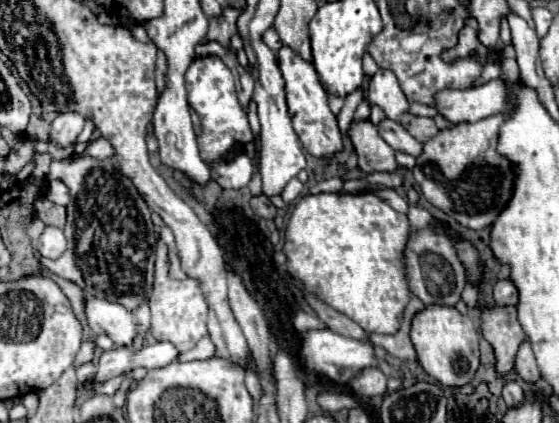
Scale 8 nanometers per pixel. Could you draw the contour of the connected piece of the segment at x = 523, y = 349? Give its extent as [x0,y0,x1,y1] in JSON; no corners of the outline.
[515,341,541,383]

